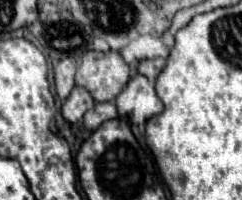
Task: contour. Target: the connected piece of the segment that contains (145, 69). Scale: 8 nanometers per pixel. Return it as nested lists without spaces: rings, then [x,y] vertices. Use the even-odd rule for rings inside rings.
[[[155,57],[155,59],[143,59],[141,63],[139,63],[139,73],[141,75],[145,75],[151,83],[157,79],[157,75],[161,73],[161,69],[165,67],[165,59],[161,59],[161,57]]]

